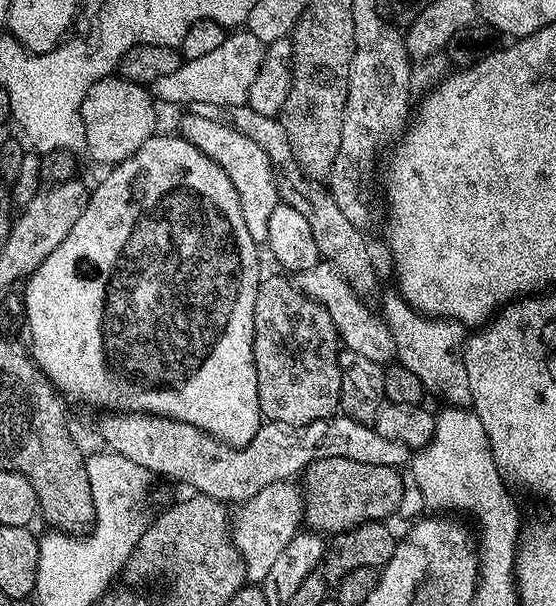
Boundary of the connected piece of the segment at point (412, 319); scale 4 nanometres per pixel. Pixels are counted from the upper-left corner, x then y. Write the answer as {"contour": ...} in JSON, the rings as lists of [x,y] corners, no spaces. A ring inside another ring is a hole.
{"contour":[[[397,291],[384,295],[383,309],[395,344],[394,360],[413,371],[431,397],[440,397],[448,406],[470,406],[469,375],[465,375],[463,362],[463,342],[469,336],[465,326],[460,321],[432,319],[418,313]]]}

